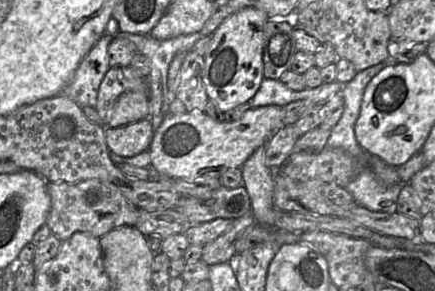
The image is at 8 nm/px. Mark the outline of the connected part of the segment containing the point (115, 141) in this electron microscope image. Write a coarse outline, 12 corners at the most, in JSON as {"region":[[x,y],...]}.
{"region":[[149,118],[106,127],[111,153],[135,156],[149,149],[154,131]]}

